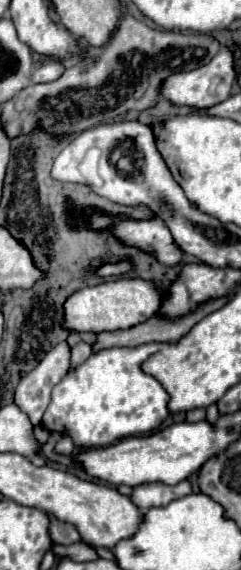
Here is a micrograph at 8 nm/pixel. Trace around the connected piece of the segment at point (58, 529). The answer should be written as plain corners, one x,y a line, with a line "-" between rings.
50,517
50,535
54,539
54,543
62,543
62,545
70,545
74,541
82,541
78,531
74,531
74,525
70,523
60,523
58,519

